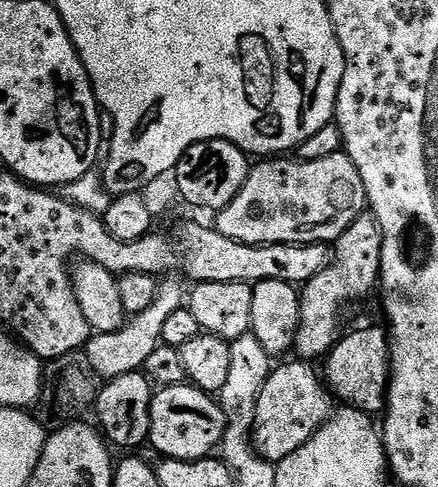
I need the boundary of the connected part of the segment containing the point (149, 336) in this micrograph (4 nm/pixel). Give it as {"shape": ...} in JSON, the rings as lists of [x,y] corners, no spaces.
{"shape":[[[172,277],[165,278],[160,283],[158,293],[154,297],[154,305],[150,305],[150,309],[146,309],[142,313],[131,316],[119,331],[105,335],[96,333],[88,340],[86,363],[101,380],[107,381],[114,377],[122,377],[122,373],[141,370],[146,357],[150,357],[150,353],[154,353],[154,349],[161,346],[166,320],[174,312],[181,310],[186,303],[186,287],[183,287],[185,284],[183,282],[175,283],[174,280],[175,278]]]}

